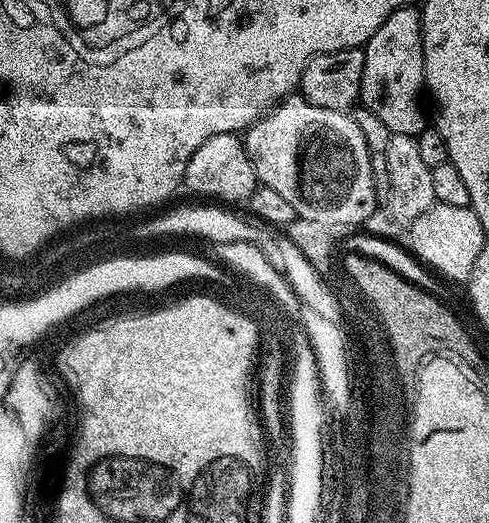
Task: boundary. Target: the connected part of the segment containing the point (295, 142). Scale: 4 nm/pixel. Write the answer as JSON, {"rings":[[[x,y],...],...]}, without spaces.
{"rings":[[[292,92],[279,105],[272,106],[259,121],[247,127],[245,133],[242,135],[242,140],[243,146],[247,149],[249,160],[253,164],[253,172],[255,173],[258,185],[275,189],[287,203],[293,204],[298,217],[305,220],[317,220],[320,224],[345,224],[348,228],[359,228],[362,227],[359,225],[374,212],[377,183],[373,176],[373,168],[371,167],[371,153],[365,144],[365,136],[361,136],[361,128],[357,128],[355,119],[350,113],[331,108],[317,108],[317,104],[309,104],[302,93]]]}

